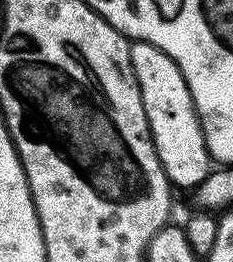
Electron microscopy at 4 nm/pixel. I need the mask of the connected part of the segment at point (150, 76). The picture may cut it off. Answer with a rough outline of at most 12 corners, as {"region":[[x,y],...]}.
{"region":[[131,46],[151,141],[172,186],[213,168],[199,114],[173,59]]}

